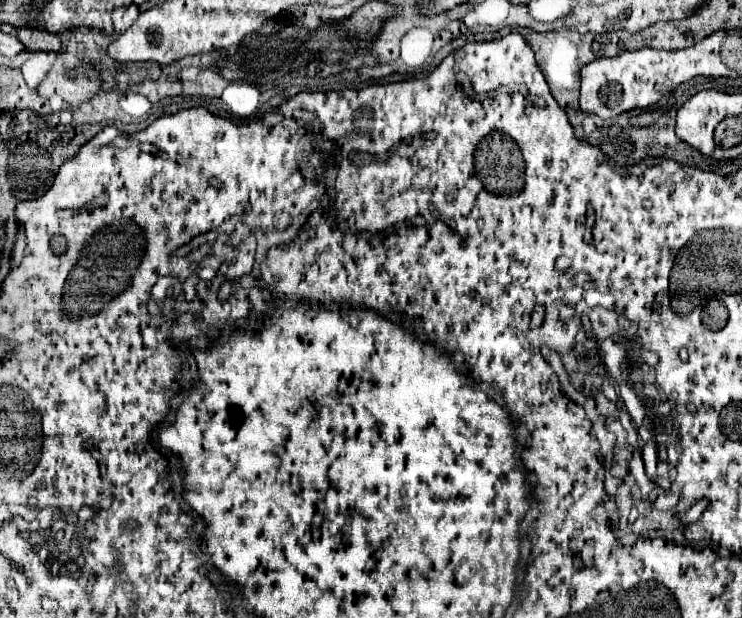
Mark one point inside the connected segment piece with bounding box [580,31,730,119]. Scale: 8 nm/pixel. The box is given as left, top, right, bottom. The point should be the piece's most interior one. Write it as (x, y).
(611, 85)

